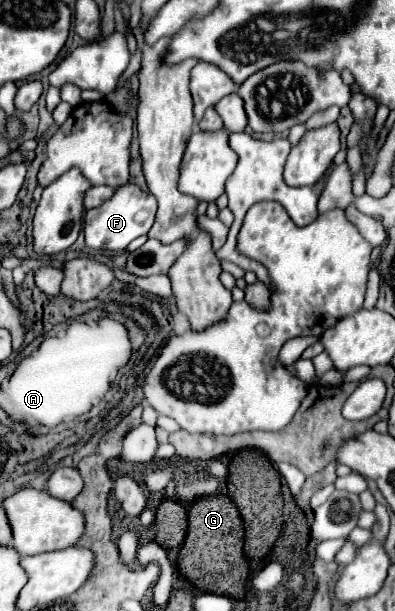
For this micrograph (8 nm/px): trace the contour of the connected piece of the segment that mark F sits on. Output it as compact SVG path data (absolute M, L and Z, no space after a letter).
M124 184L116 190L116 194L100 204L98 208L92 208L84 216L84 236L86 246L92 250L108 250L108 252L122 252L126 246L138 238L148 234L148 230L154 224L156 214L156 198L150 192L140 190L136 184Z

